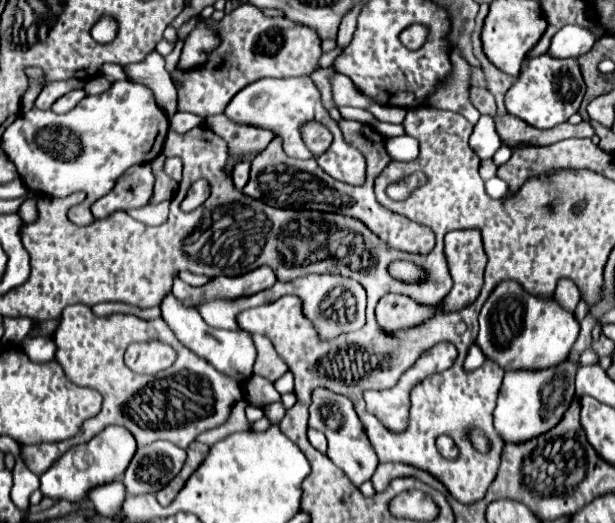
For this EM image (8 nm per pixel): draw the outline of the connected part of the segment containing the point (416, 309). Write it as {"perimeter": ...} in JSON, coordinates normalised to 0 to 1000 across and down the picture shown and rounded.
{"perimeter":[[[628,562],[611,585],[611,616],[631,639],[663,631],[712,600],[712,585],[693,585],[657,562]]]}

